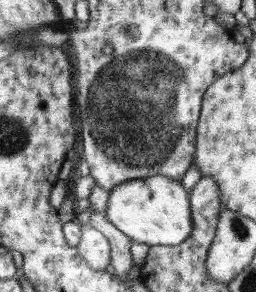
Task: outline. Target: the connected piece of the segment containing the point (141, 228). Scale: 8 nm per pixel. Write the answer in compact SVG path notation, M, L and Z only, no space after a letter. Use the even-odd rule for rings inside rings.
M150 176L144 180L128 180L110 190L106 202L108 222L122 232L132 244L146 244L148 248L178 248L184 246L192 232L190 202L184 186L168 176Z

